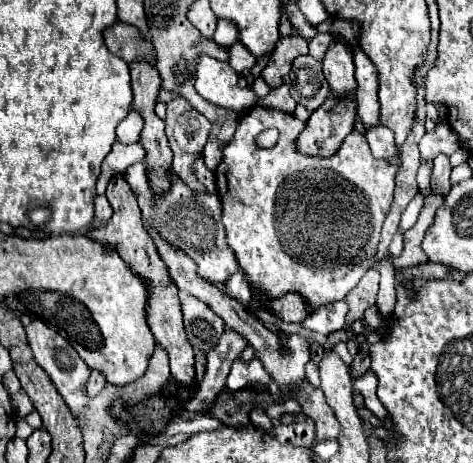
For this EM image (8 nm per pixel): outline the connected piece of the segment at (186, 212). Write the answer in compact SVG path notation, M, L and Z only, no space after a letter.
M135 163L125 169L123 173L125 181L131 185L131 191L135 193L141 213L143 213L143 223L149 231L155 231L161 239L165 239L169 245L181 249L185 255L189 255L195 265L197 273L203 279L209 279L213 283L223 283L227 281L233 271L237 271L237 259L233 249L227 245L225 239L225 227L221 223L221 199L217 193L201 193L189 189L175 171L169 173L169 191L163 195L155 195L149 187L149 169L147 163Z

